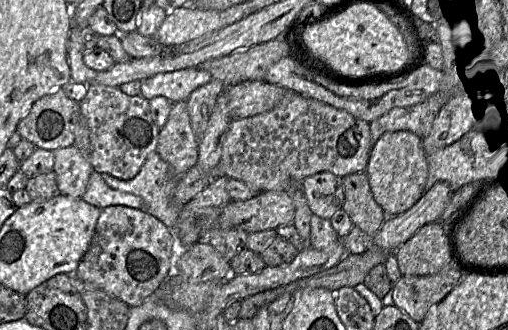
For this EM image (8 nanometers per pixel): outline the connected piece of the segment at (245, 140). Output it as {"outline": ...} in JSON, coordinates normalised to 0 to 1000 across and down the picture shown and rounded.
{"outline":[[[565,273],[531,336],[484,358],[457,361],[437,436],[429,518],[435,530],[484,555],[504,579],[567,579],[591,567],[594,548],[626,521],[646,518],[677,536],[719,521],[732,455],[728,370],[705,361],[652,318]]]}

